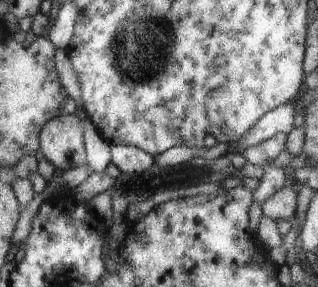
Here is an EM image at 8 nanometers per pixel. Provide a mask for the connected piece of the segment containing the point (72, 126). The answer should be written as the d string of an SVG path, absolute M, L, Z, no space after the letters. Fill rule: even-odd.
M61 114L50 120L40 135L40 150L60 172L87 164L80 120L76 114Z

